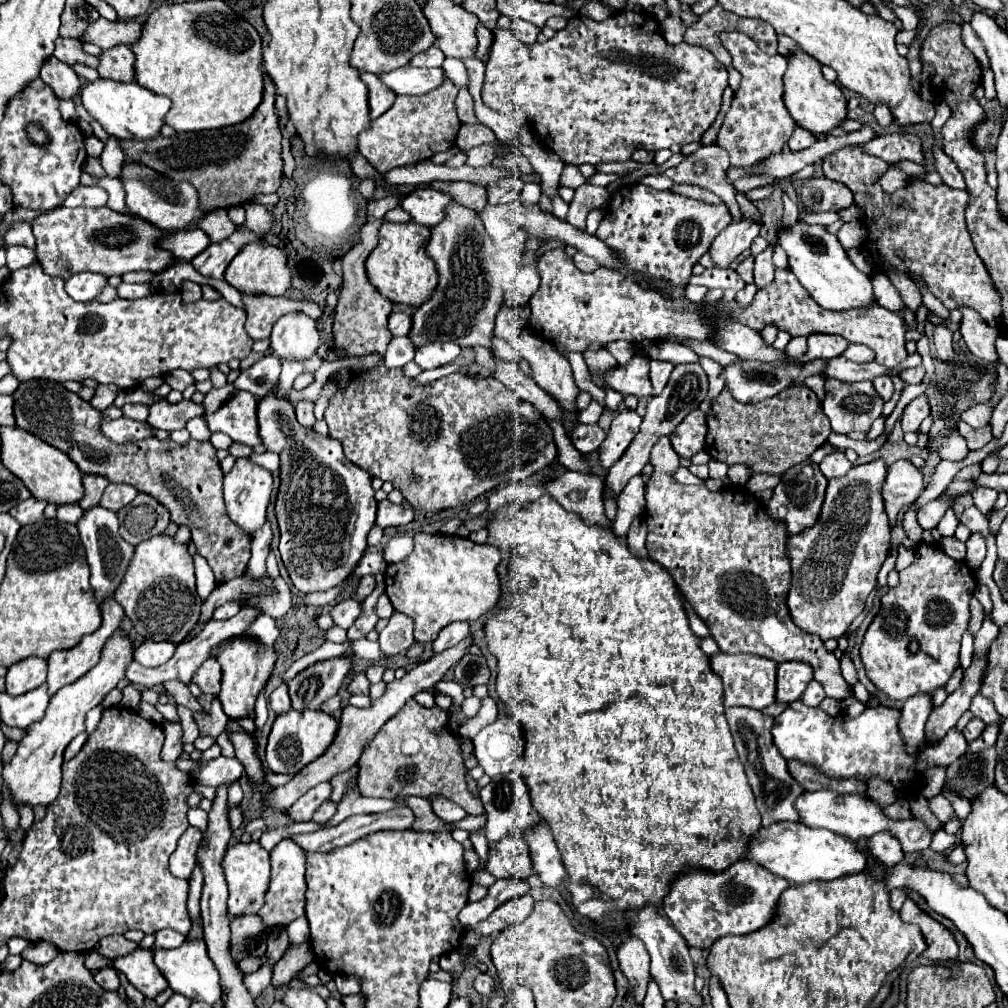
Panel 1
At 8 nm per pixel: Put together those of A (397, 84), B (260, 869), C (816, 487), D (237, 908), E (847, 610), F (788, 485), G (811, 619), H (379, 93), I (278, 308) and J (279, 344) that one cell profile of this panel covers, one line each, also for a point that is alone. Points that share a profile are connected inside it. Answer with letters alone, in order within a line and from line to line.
A
B D
C F
E G
H
I
J

